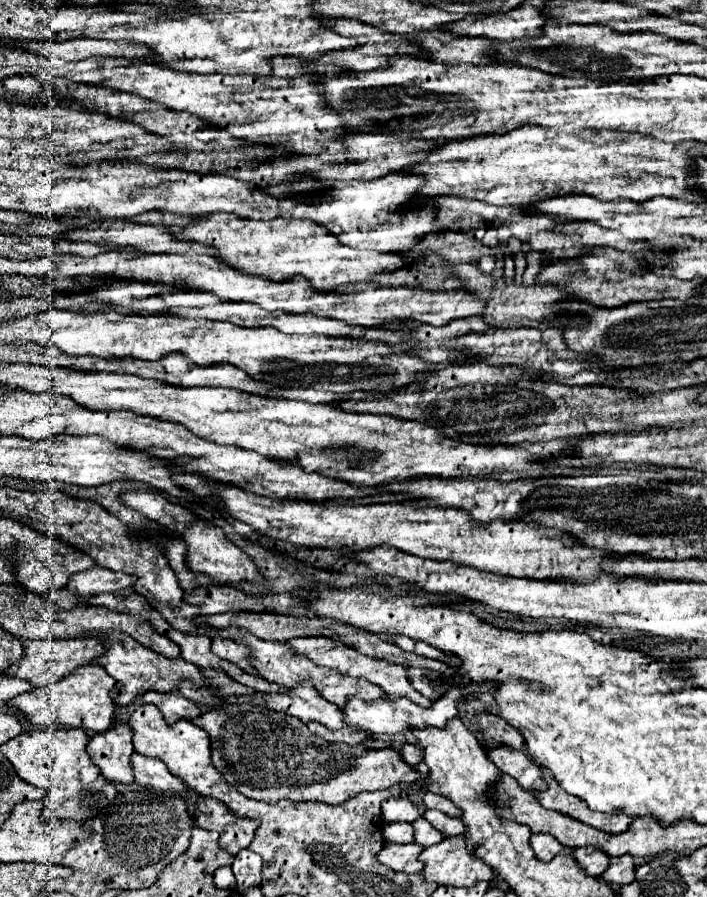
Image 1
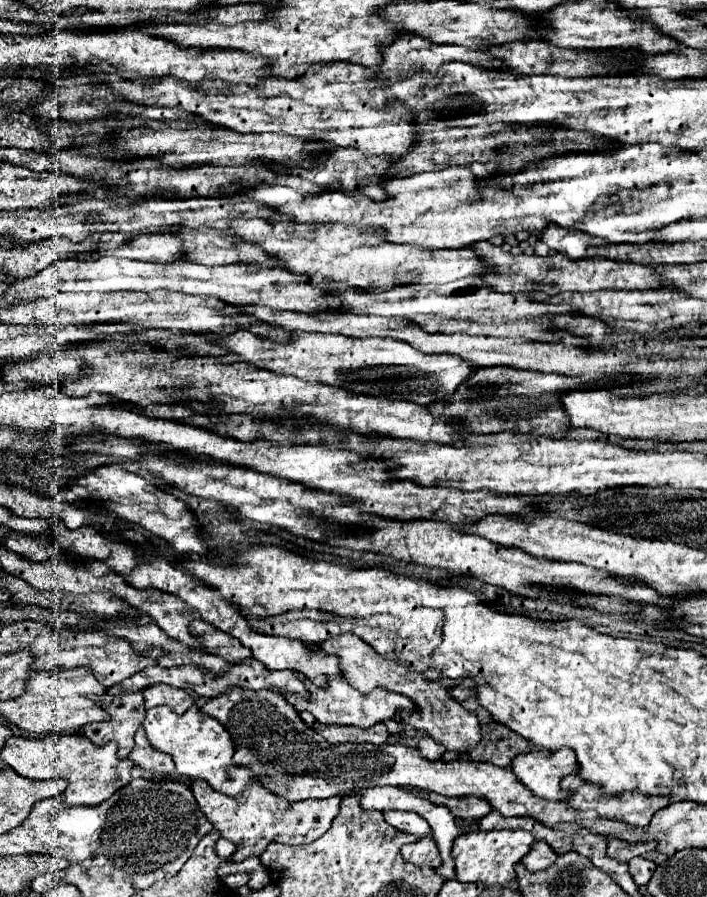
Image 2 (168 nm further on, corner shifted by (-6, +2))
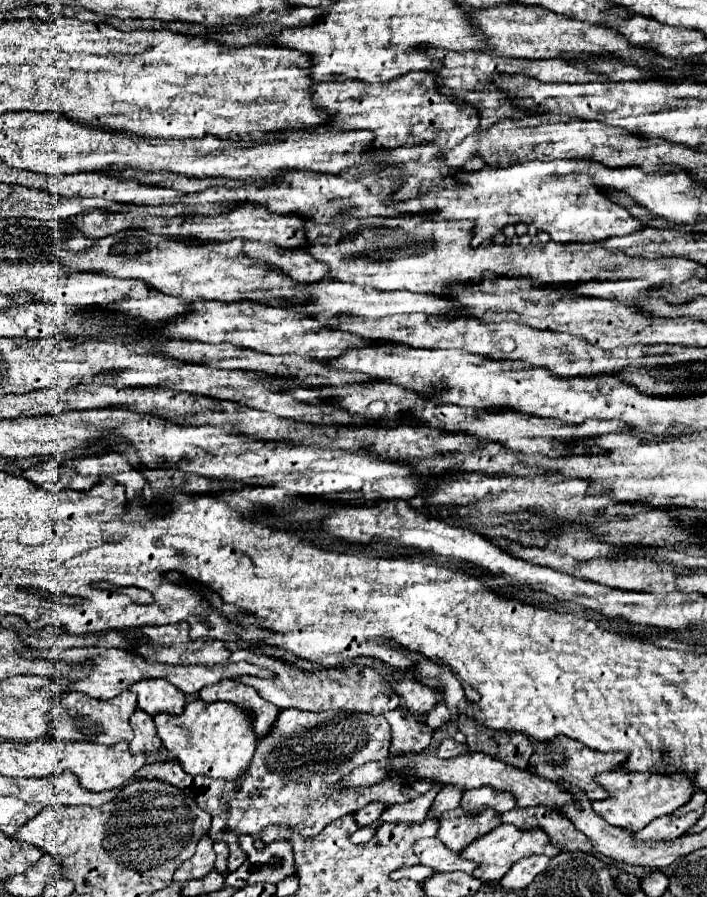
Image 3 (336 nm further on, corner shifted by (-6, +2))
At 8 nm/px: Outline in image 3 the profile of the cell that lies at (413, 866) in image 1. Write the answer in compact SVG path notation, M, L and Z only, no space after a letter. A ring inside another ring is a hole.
M438 837L432 839L420 839L414 843L414 851L422 865L432 867L434 871L464 871L474 873L478 869L478 863L472 863L464 859L460 853L450 851Z

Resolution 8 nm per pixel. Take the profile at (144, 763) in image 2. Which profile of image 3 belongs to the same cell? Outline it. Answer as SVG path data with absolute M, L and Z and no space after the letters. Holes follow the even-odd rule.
M136 709L136 713L130 717L130 725L134 731L134 739L130 743L132 753L156 753L162 747L156 735L152 715L146 715L146 711Z

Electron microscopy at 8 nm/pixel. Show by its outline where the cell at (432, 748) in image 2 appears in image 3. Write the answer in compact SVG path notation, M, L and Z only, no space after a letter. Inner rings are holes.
M444 739L442 745L436 749L436 757L440 759L450 759L456 755L466 755L470 749L466 743L456 743L454 739Z

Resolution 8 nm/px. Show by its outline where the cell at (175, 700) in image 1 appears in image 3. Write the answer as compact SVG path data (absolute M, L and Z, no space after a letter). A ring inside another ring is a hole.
M144 679L140 683L130 685L128 689L138 695L138 707L150 715L158 713L180 715L184 711L186 705L184 693L172 683L166 683L164 679Z

